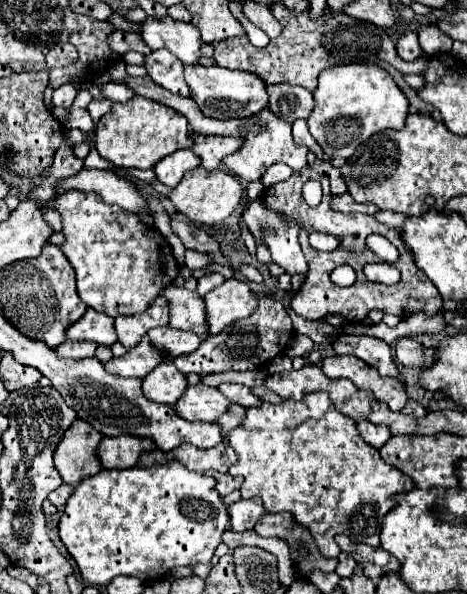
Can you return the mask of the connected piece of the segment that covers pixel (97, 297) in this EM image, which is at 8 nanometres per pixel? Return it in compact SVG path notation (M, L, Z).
M64 191L56 195L52 209L58 211L62 217L62 251L76 271L78 295L94 311L106 313L110 317L142 313L146 311L148 303L158 297L160 289L176 279L178 263L172 257L166 239L154 227L142 225L134 213L122 211L120 207L106 207L106 203L98 199L98 195L84 191Z

